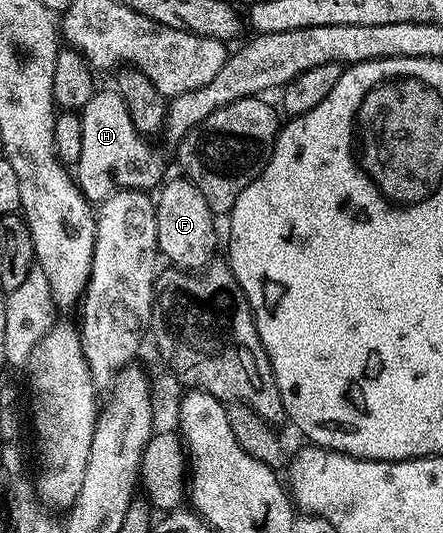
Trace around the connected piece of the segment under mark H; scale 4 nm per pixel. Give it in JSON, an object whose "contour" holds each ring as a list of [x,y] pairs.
{"contour":[[[99,88],[80,110],[80,116],[82,134],[76,180],[78,189],[87,201],[100,203],[119,189],[154,191],[159,188],[163,180],[162,161],[154,154],[153,147],[146,142],[149,140],[136,131],[124,99],[118,92],[113,88]]]}

